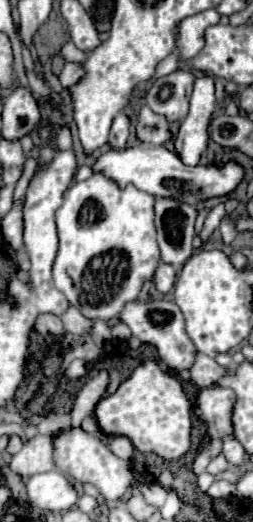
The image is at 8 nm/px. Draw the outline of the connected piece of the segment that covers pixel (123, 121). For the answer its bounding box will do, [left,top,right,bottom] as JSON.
[109,114,131,148]

